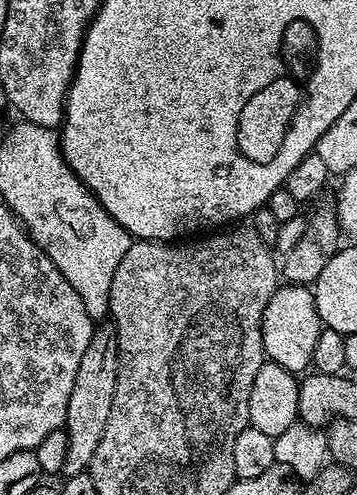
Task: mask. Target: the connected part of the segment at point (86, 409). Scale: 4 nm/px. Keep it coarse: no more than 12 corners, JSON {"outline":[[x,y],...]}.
{"outline":[[101,323],[67,401],[65,477],[88,470],[118,379],[117,326]]}

